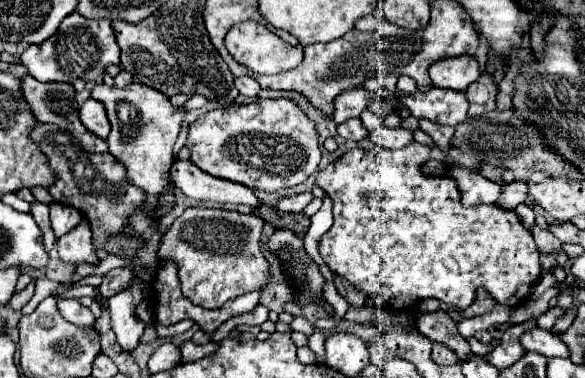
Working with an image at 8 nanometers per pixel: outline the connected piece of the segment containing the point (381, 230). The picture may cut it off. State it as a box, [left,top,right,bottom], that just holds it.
[316,142,540,310]

